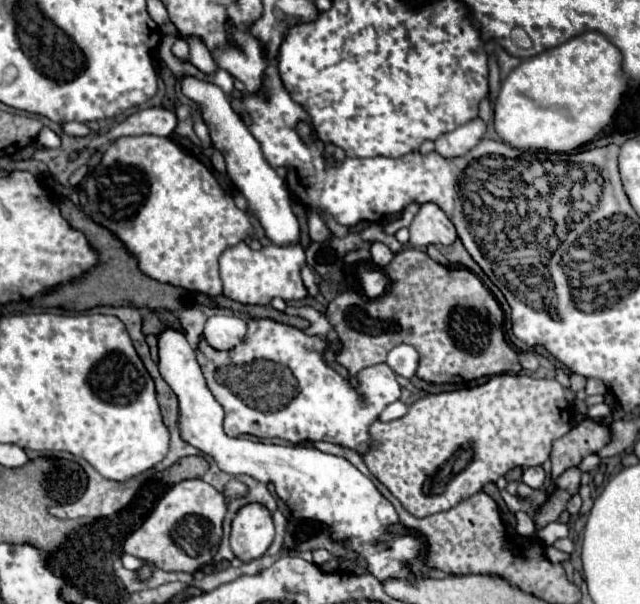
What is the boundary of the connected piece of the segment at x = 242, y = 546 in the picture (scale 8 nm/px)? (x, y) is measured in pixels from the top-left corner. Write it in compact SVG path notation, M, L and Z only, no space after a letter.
M259 502L245 504L231 522L231 550L243 562L265 554L275 538L271 512Z

